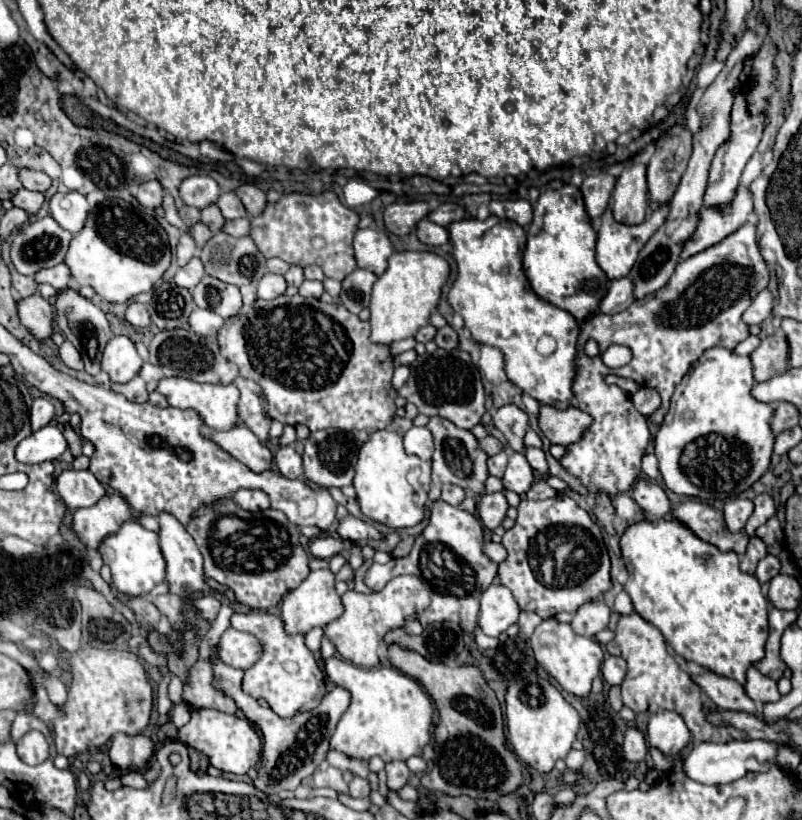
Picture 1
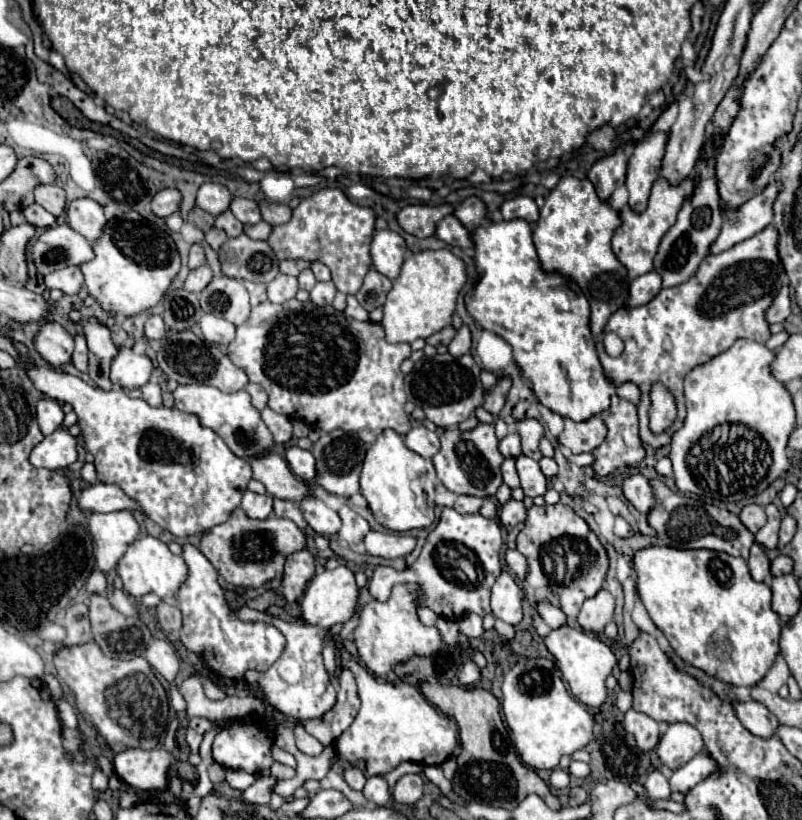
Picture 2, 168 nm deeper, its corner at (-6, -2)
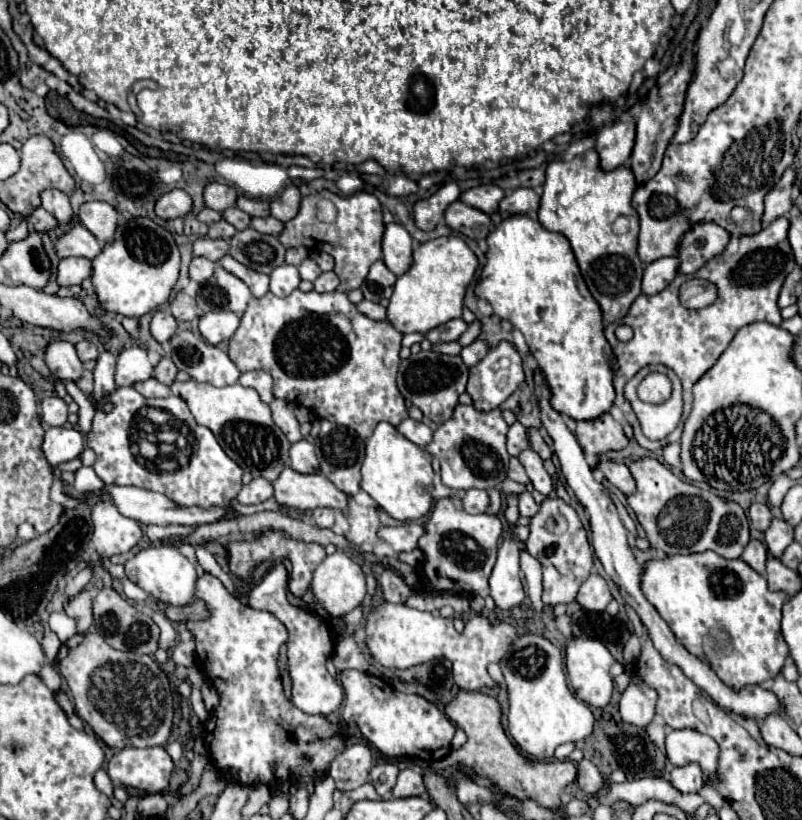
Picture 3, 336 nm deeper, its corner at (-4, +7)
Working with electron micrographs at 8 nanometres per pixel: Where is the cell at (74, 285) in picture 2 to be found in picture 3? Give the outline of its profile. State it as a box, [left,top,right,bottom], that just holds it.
[57,258,91,286]

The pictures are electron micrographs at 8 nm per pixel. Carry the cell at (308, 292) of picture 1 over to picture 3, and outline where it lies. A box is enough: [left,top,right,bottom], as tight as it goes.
[315,272,339,292]

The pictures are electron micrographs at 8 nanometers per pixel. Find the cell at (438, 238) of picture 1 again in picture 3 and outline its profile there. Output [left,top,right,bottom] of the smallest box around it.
[445,200,493,240]

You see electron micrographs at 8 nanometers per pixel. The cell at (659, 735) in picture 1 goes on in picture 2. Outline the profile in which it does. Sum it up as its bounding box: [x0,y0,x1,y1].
[657,723,701,769]

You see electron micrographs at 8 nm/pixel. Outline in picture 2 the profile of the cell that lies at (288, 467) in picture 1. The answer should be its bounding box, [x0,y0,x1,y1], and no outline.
[285,447,315,483]

